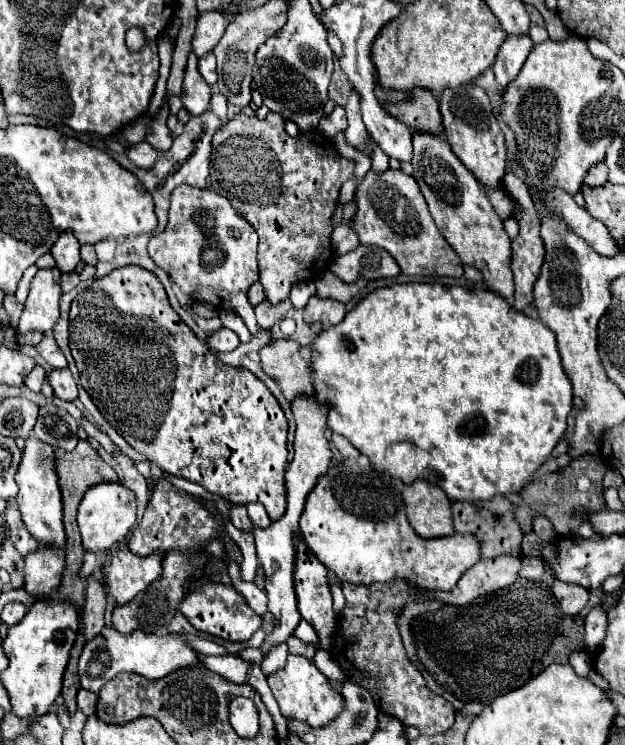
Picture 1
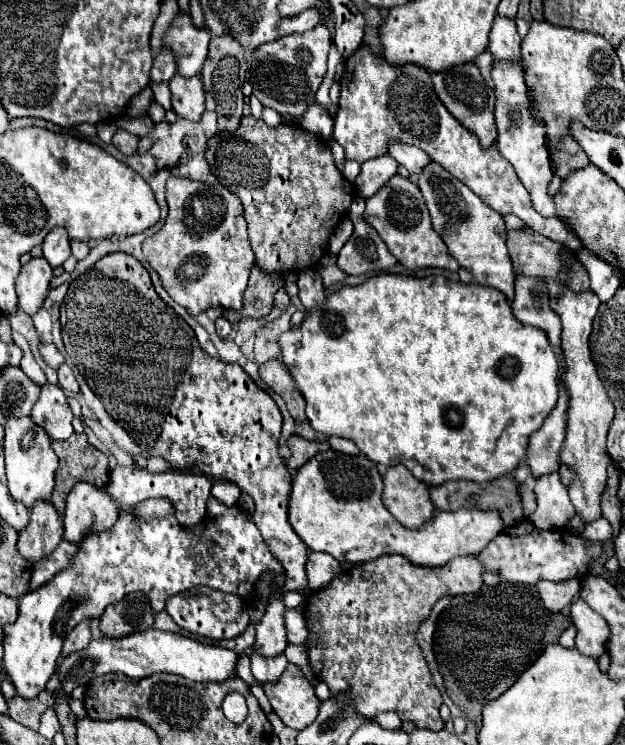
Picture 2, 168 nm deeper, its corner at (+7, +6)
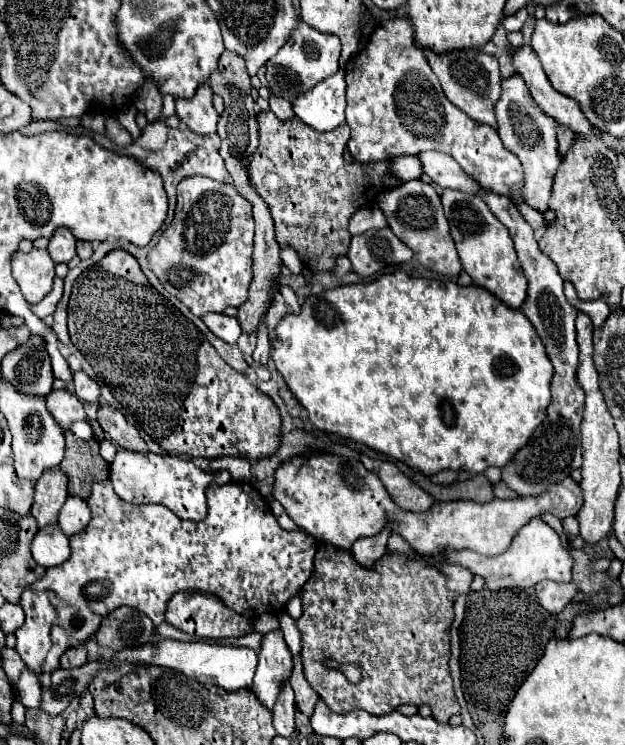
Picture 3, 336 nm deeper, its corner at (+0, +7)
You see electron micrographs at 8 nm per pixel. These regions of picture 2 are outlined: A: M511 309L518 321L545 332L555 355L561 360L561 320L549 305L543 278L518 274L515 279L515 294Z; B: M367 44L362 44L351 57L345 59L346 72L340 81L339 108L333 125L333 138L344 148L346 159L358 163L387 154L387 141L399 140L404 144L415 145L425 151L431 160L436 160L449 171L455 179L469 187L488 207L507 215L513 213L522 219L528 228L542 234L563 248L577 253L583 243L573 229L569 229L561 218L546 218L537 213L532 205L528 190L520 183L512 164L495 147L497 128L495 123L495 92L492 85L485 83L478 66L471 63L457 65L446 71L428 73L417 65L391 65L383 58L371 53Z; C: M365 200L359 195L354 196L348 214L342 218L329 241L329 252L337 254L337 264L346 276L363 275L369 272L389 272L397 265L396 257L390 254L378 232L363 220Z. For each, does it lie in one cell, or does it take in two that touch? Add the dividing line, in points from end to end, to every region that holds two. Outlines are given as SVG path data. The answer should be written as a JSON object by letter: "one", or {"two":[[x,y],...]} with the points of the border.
{"A":"one","B":{"two":[[431,73],[430,79],[433,90],[446,110],[477,139],[484,149],[494,144]]},"C":{"two":[[347,216],[351,221],[352,232],[337,254]]}}

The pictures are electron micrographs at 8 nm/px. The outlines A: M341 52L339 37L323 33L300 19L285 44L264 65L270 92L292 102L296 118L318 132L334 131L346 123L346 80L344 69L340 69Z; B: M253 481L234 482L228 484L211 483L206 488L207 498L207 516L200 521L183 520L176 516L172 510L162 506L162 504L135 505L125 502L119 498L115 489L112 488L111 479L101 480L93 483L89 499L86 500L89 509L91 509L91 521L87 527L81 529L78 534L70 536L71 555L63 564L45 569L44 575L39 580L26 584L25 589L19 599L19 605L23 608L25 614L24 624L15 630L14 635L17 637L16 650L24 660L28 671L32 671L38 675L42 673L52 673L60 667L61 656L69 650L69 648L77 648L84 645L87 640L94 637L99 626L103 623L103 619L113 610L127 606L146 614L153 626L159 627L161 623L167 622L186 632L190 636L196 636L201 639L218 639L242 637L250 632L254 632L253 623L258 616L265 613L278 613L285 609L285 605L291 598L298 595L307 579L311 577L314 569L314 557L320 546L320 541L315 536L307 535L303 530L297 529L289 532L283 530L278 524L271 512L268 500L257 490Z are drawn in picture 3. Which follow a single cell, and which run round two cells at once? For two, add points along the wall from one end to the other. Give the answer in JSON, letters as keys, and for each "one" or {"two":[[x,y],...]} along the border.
{"A":{"two":[[339,69],[330,76],[320,79],[306,91],[300,92],[292,102]]},"B":{"two":[[164,621],[166,603],[175,593],[184,590],[211,593],[224,605],[251,621]]}}

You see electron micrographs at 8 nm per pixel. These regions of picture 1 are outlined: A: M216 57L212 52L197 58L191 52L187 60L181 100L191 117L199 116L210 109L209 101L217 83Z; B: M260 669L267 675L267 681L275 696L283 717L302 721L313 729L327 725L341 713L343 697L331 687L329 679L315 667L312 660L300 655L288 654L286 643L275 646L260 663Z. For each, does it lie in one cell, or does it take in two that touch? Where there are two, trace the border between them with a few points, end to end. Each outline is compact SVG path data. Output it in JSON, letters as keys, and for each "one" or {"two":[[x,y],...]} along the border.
{"A":{"two":[[198,58],[198,73],[213,90]]},"B":{"two":[[288,654],[283,668],[267,675]]}}

